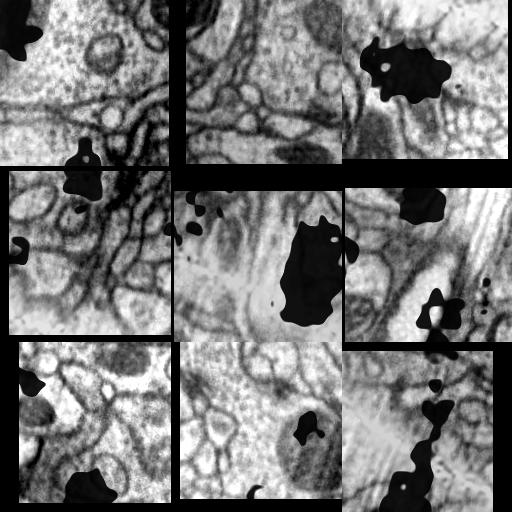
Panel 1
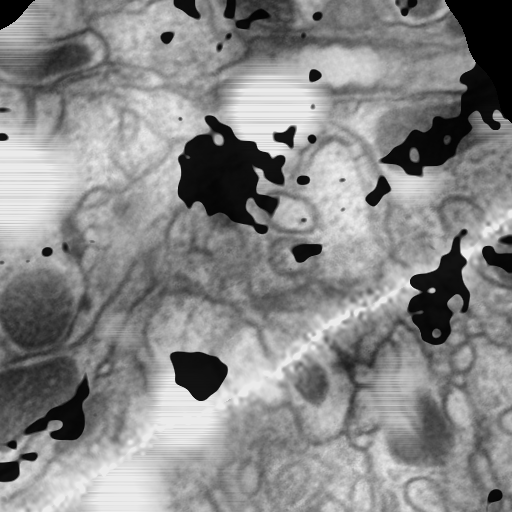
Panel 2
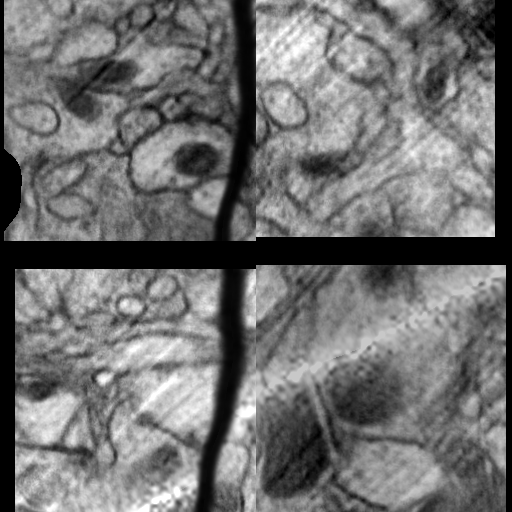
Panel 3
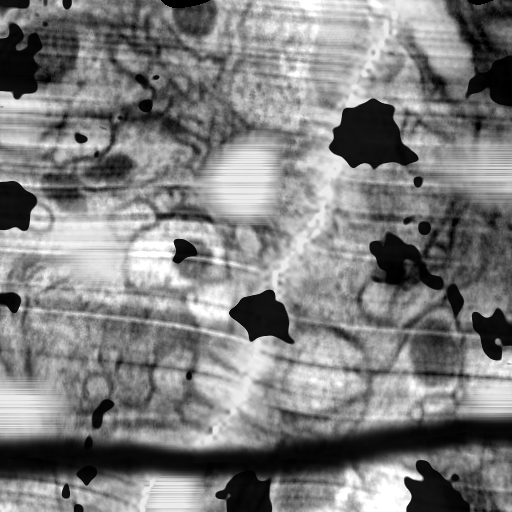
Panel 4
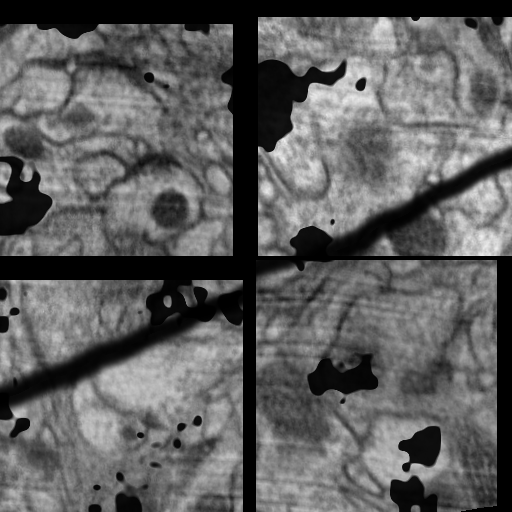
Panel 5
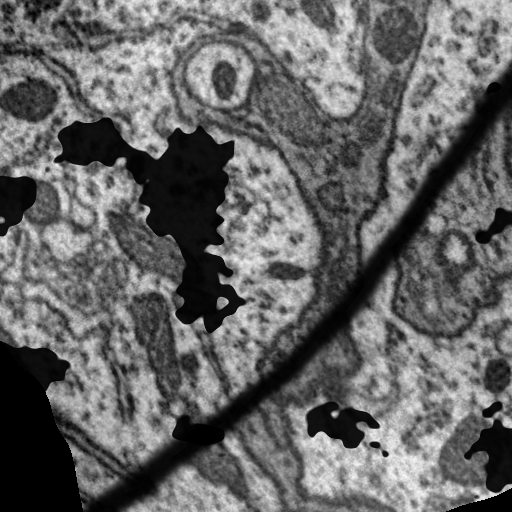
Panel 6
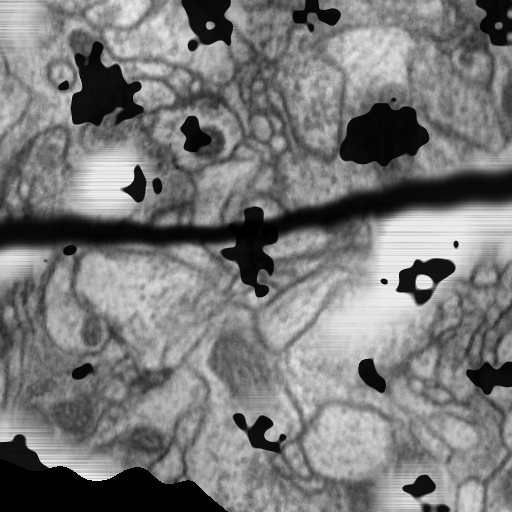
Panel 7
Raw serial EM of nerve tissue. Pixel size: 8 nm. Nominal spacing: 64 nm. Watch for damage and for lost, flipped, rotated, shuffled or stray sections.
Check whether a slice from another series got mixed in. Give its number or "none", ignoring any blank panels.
6

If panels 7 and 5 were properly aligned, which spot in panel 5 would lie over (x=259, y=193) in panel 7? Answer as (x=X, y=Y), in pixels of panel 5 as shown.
(x=266, y=248)

